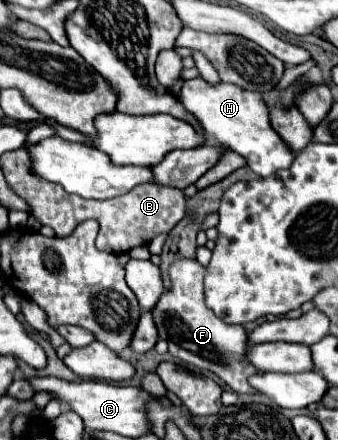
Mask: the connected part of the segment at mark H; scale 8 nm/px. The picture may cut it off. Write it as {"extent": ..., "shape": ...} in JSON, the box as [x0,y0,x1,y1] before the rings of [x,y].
{"extent":[177,78,295,178],"shape":[[[193,78],[183,82],[177,98],[185,106],[185,110],[195,116],[205,134],[215,136],[219,144],[241,154],[255,174],[265,178],[269,174],[275,174],[279,168],[291,166],[295,154],[287,150],[287,146],[283,146],[279,134],[275,134],[275,130],[271,128],[269,108],[265,106],[265,102],[261,102],[261,94],[225,82],[219,82],[219,86],[211,86],[205,84],[201,78]]]}

